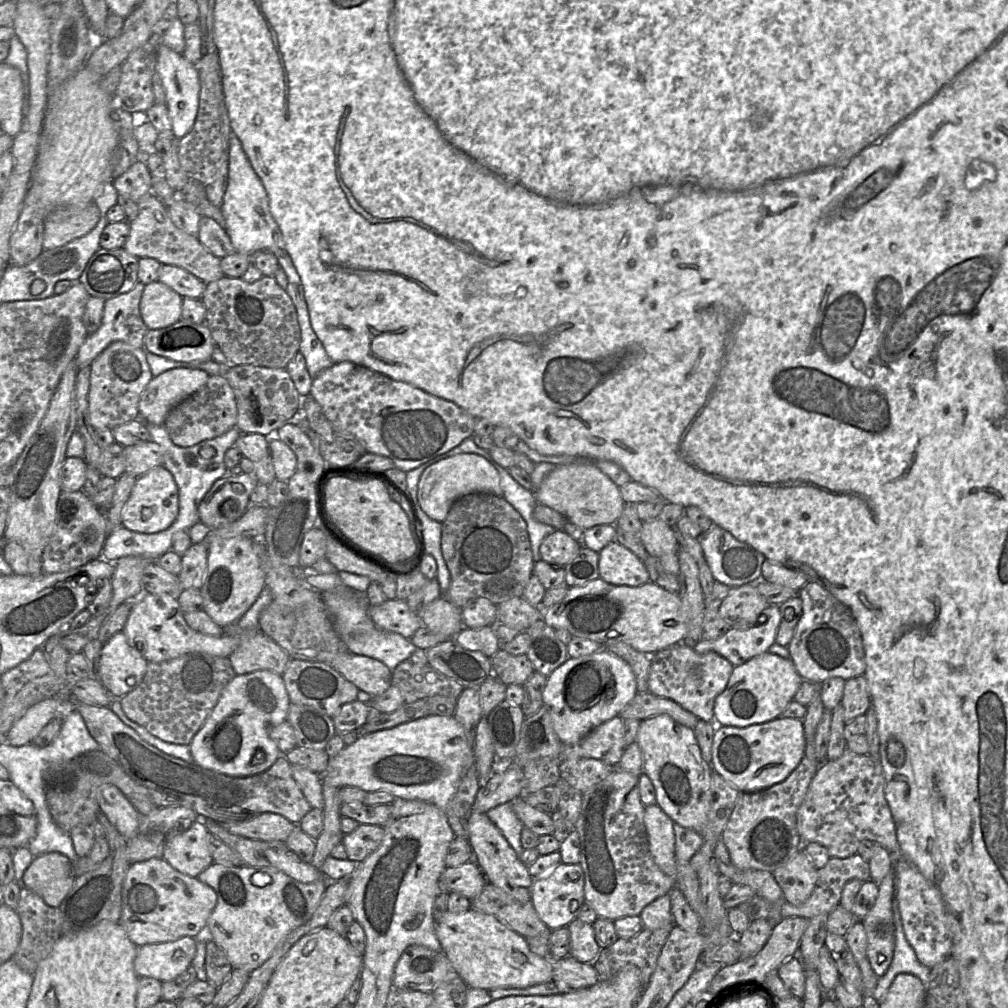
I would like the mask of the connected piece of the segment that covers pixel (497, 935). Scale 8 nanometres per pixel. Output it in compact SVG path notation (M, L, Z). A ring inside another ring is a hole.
M468 909L462 913L445 912L435 922L435 933L459 977L469 988L526 988L552 981L553 960L534 954L526 939L494 916Z

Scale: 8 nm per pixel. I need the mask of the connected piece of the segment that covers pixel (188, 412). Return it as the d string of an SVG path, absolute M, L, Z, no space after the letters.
M210 375L200 390L171 409L163 425L175 445L189 447L225 434L236 426L236 421L235 396L228 381L223 375Z

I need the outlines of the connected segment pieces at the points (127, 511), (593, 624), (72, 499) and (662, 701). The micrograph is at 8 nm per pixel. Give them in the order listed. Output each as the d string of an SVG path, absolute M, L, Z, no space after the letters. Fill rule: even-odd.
M163 466L137 477L122 511L122 525L134 532L152 534L169 528L179 513L178 488L172 474Z
M598 578L583 586L570 587L563 600L543 609L542 619L552 628L563 628L572 636L590 639L602 644L623 642L644 654L654 654L681 644L686 632L685 611L679 593L672 593L651 581L637 587L612 585Z
M83 490L61 491L53 534L42 554L42 573L66 572L100 557L108 537L103 512L98 509Z
M651 692L637 693L618 716L623 720L645 720L660 714L667 714L676 722L692 729L699 721L697 716L682 708L678 703Z

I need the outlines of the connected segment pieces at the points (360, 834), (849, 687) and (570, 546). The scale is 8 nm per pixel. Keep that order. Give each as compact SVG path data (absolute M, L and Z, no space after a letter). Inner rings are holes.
M360 824L353 832L344 835L342 843L349 860L362 862L378 849L383 837L383 826Z
M863 675L845 681L843 698L844 722L849 723L857 716L867 713L871 706L868 685Z
M557 530L542 541L539 552L542 560L548 564L566 566L578 555L580 549L580 542L563 530Z

